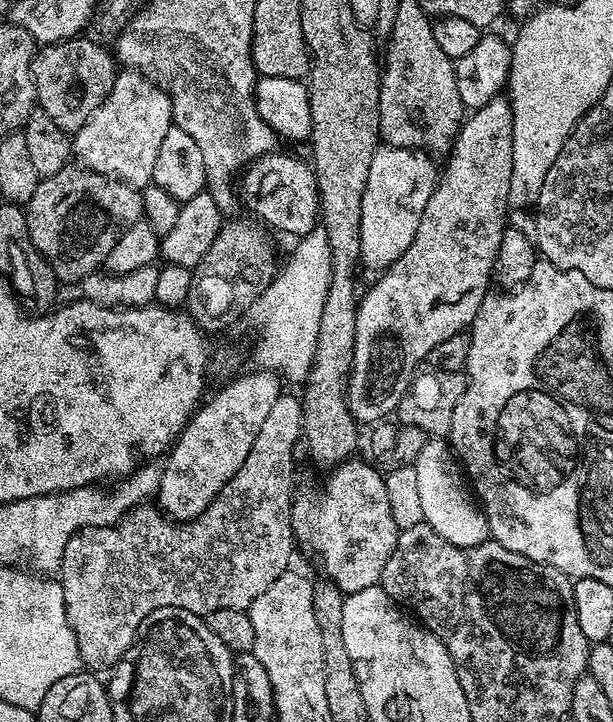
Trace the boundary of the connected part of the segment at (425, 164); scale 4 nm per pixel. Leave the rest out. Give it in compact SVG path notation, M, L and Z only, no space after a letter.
M377 147L374 158L370 162L370 178L366 178L366 190L362 194L362 222L360 223L360 261L372 274L379 274L384 269L398 262L402 254L406 254L406 246L414 242L414 234L418 234L418 222L422 222L422 210L426 210L426 202L430 202L430 194L436 189L438 168L431 164L429 157L414 148Z

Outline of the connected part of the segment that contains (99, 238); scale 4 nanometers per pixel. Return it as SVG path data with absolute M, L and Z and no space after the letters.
M69 166L41 179L28 200L24 217L36 253L50 262L57 280L75 285L103 265L110 250L114 250L114 242L143 214L137 189L113 176L103 176L83 166Z

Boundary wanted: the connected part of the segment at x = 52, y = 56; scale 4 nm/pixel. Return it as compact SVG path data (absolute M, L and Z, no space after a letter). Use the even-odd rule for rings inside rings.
M73 38L57 44L43 45L32 59L32 77L36 87L36 103L39 111L50 114L58 126L69 134L75 134L102 106L106 94L114 86L118 64L113 53L108 52L95 39Z

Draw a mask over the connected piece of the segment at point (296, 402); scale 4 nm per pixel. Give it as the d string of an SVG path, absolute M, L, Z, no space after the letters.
M282 394L270 415L262 422L242 470L222 486L218 498L206 511L193 520L177 522L164 515L159 507L137 506L127 513L115 527L81 528L66 543L65 554L58 571L62 586L66 618L76 635L80 663L85 669L111 670L124 657L136 640L136 631L142 621L162 606L174 606L207 617L214 610L247 609L283 572L289 571L294 549L292 534L292 459L296 444L301 443L300 423L304 415L300 409L301 397Z

